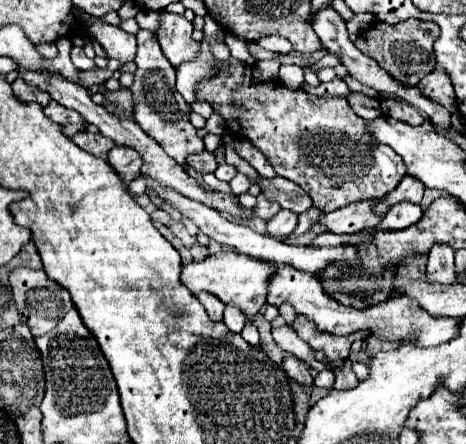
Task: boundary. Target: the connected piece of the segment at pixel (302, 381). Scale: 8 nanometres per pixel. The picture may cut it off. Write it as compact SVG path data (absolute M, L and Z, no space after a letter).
M286 354L286 360L284 360L284 370L290 378L294 378L300 386L306 386L306 388L312 388L314 386L314 378L310 376L308 368L304 362L300 362L296 356L292 354Z

